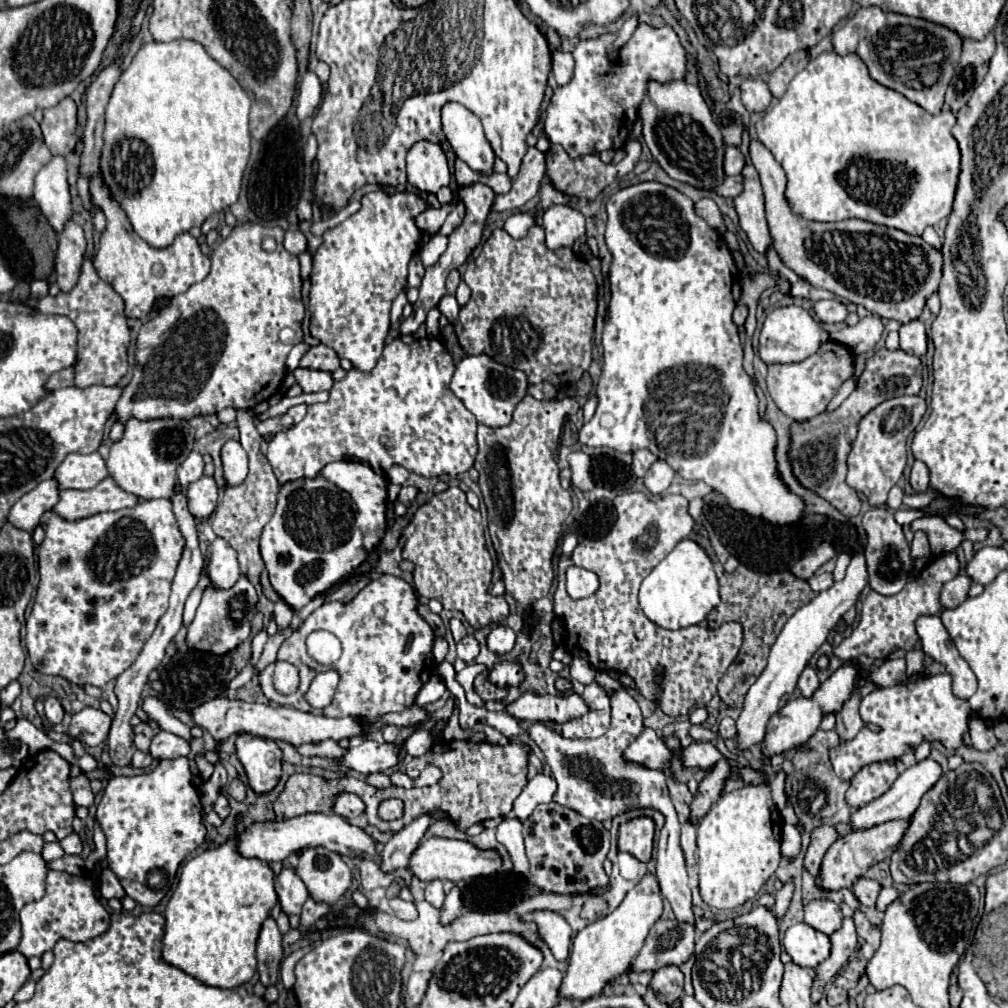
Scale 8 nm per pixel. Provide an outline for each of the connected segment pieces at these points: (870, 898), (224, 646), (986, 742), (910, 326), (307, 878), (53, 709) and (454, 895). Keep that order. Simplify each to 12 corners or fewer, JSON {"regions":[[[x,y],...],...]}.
{"regions":[[[870,878],[854,882],[854,894],[864,906],[874,906],[882,886]],[[246,576],[206,588],[190,648],[226,654],[250,636],[256,590]],[[970,720],[976,750],[988,752],[998,744],[992,726]],[[920,320],[900,326],[900,348],[926,354],[926,328]],[[322,846],[300,852],[296,874],[328,906],[352,884],[342,856]],[[54,696],[44,700],[44,714],[50,724],[60,724],[64,708]],[[454,886],[442,906],[442,924],[453,922],[464,909],[461,890]]]}

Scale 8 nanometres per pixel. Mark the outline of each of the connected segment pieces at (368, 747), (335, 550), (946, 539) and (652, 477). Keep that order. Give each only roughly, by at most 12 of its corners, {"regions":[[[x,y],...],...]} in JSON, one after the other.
{"regions":[[[364,740],[340,762],[360,774],[398,766],[402,746]],[[358,460],[280,488],[260,536],[294,610],[348,578],[388,528]],[[942,516],[918,518],[936,556],[952,552],[964,538],[982,542],[988,530],[954,530]],[[664,460],[646,472],[644,484],[652,494],[662,494],[676,472]]]}

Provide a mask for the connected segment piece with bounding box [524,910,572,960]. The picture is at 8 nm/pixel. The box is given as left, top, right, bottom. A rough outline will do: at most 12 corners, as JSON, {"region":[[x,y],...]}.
{"region":[[552,910],[524,916],[540,926],[540,936],[556,960],[566,960],[570,924]]}

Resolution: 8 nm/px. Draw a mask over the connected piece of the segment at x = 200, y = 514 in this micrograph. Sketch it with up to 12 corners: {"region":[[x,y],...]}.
{"region":[[214,476],[188,486],[188,510],[208,518],[218,500]]}

